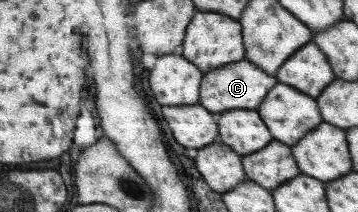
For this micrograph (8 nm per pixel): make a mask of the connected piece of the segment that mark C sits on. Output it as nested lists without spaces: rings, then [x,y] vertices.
[[[243,59],[243,63],[231,63],[205,73],[201,85],[201,101],[203,101],[201,104],[216,114],[231,109],[259,109],[259,105],[263,103],[263,99],[267,97],[267,93],[273,89],[275,83],[277,83],[275,77],[269,77],[266,71],[261,71],[259,67]]]

